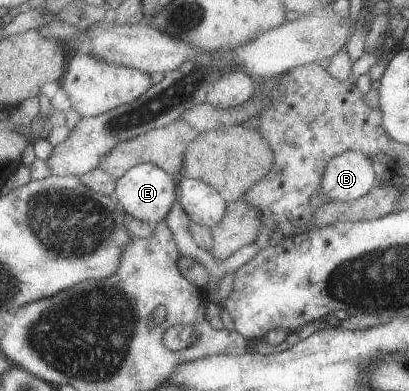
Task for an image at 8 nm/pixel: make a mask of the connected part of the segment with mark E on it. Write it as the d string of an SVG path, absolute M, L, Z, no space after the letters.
M143 163L130 168L125 176L116 182L116 195L121 206L132 217L156 224L167 219L174 202L179 200L178 181L172 174L152 163Z

